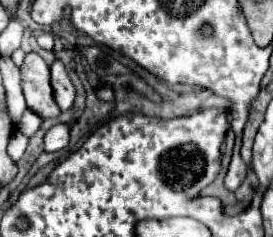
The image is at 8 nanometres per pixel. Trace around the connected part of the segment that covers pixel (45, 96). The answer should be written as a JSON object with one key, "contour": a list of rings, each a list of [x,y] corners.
{"contour":[[[29,52],[25,56],[25,62],[21,66],[21,84],[25,86],[25,100],[31,110],[35,110],[43,118],[55,118],[59,116],[59,106],[53,98],[53,88],[51,88],[51,76],[49,76],[49,66],[45,60]]]}

